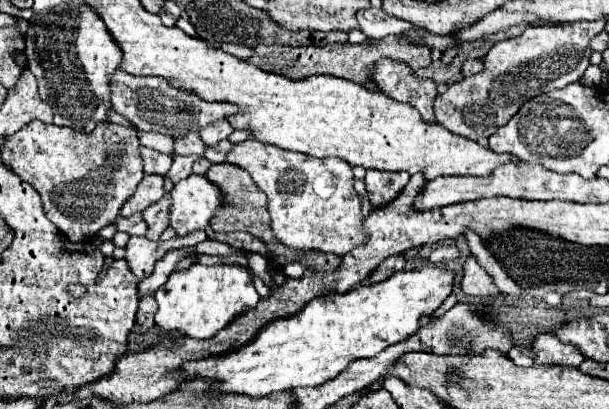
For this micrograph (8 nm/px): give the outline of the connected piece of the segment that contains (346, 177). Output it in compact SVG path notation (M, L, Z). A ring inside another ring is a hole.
M244 140L234 144L226 154L226 162L244 168L256 186L268 196L268 214L274 238L286 248L346 256L352 248L366 242L360 196L354 190L352 168L344 160L314 158L286 152L258 140Z

